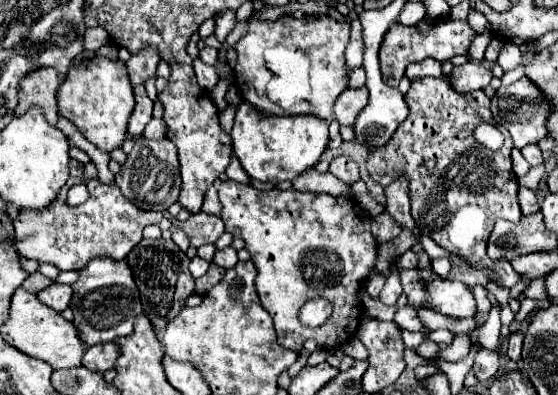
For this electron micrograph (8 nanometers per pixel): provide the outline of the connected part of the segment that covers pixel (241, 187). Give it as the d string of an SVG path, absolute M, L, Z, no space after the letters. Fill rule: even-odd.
M230 179L220 185L218 197L222 203L220 217L226 225L226 231L246 241L246 251L250 253L250 259L258 269L256 291L260 303L264 305L264 309L268 309L274 319L280 345L300 351L306 339L316 339L320 349L336 349L342 343L350 341L356 335L358 319L362 313L362 307L358 303L358 287L370 275L370 269L376 261L376 241L370 233L370 215L352 197L346 195L302 193L296 189L258 191L250 185L236 183ZM314 297L328 299L334 305L334 311L324 325L316 329L302 327L298 321L298 309Z

